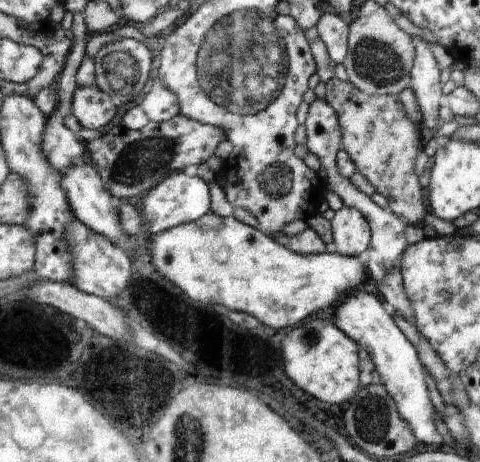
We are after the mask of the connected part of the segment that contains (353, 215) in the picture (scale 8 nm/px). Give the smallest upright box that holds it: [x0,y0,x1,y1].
[331,206,371,256]

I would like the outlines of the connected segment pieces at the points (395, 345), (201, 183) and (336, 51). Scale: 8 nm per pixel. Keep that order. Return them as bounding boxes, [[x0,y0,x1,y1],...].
[[333,291,442,445],[139,171,211,235],[315,13,349,64]]

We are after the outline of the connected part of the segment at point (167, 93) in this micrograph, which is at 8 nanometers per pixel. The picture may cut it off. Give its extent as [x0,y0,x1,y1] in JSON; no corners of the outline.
[141,78,180,124]

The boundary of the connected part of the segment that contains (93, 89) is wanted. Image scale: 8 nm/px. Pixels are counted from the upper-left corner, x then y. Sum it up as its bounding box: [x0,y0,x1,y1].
[72,84,116,129]

